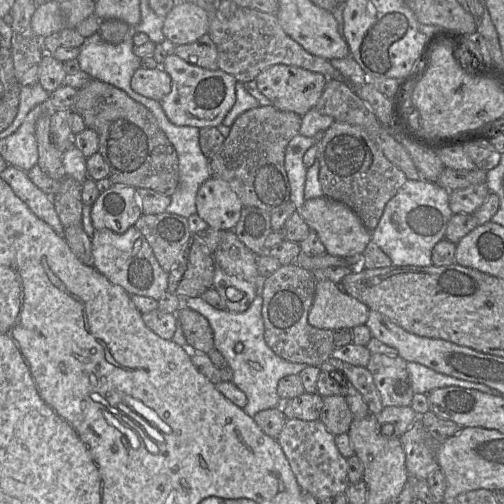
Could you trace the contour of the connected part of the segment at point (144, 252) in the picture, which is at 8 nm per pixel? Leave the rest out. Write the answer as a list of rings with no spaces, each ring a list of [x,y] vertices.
[[[134,226],[118,234],[108,229],[95,229],[91,238],[93,266],[112,284],[121,286],[129,295],[150,297],[158,301],[167,292],[168,273],[156,260],[142,233]]]

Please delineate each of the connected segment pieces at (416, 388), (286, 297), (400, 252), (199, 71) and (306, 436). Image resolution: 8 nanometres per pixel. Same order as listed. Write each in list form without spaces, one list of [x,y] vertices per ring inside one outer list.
[[[408,362],[407,370],[414,394],[428,394],[435,389],[458,386],[488,394],[501,395],[498,391],[491,389],[484,384],[461,380],[441,374],[416,362]]]
[[[296,263],[281,265],[266,279],[262,279],[262,317],[264,338],[273,352],[292,363],[321,366],[335,349],[334,331],[319,329],[308,321],[314,301],[316,279],[310,271]]]
[[[407,179],[395,196],[387,202],[378,225],[371,232],[371,239],[391,259],[393,266],[432,265],[432,249],[437,242],[445,239],[446,227],[453,214],[449,206],[449,194],[449,190],[437,183]]]
[[[170,52],[161,65],[171,77],[171,91],[161,101],[168,119],[178,126],[217,127],[236,101],[234,76],[220,70],[208,70],[192,65]]]
[[[287,419],[277,440],[303,492],[324,501],[344,493],[350,485],[347,459],[339,452],[335,436],[326,429],[320,419],[315,421]]]

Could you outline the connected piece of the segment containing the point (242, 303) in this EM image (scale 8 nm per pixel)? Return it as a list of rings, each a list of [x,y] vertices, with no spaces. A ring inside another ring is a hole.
[[[217,267],[213,277],[213,288],[224,301],[226,310],[232,313],[246,311],[257,295],[257,283],[226,274]]]

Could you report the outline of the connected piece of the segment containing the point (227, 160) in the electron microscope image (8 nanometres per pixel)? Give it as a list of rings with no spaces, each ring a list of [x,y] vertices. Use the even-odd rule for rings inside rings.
[[[273,105],[258,106],[240,114],[230,127],[221,148],[209,159],[211,177],[224,181],[236,193],[243,206],[257,207],[273,213],[290,201],[290,185],[285,170],[285,150],[290,140],[299,134],[301,117],[295,112],[281,111]]]

